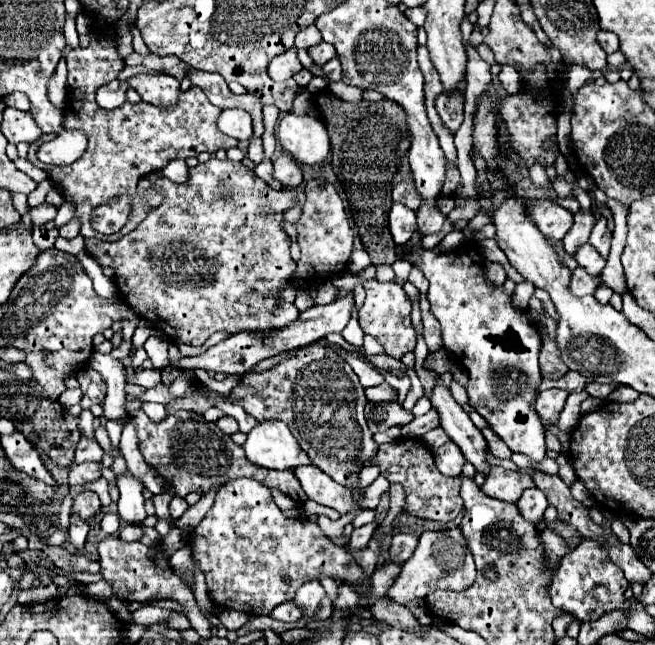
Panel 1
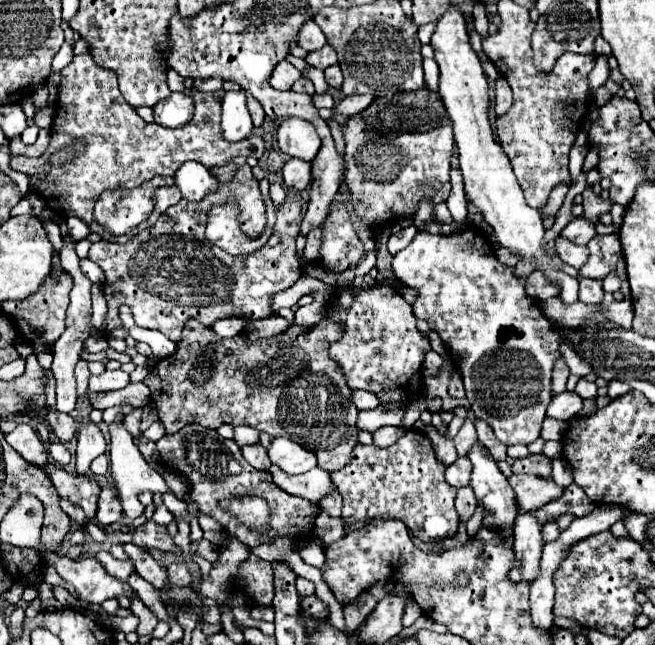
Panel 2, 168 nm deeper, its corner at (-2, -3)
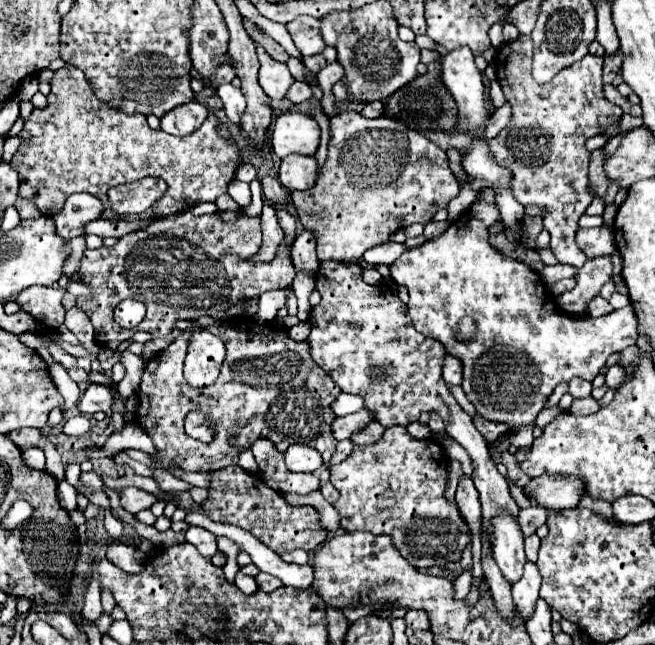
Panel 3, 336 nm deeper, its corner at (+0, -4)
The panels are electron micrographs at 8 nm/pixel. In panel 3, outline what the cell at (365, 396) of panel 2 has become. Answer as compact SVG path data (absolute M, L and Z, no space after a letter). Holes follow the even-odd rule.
M341 393L341 395L335 399L335 403L331 405L331 409L333 409L333 413L335 413L337 417L349 415L349 413L355 413L355 411L361 411L361 409L363 409L363 397Z

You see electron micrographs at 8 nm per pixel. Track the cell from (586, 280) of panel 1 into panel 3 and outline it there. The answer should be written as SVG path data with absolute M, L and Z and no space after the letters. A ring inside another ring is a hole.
M597 295L595 299L591 299L587 309L589 309L589 315L591 315L591 317L601 317L601 315L607 315L607 313L613 311L613 307L609 305L609 301L603 299L601 295Z

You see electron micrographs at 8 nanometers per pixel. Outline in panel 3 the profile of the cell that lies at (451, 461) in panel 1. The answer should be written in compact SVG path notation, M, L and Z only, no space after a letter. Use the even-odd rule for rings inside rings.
M463 475L459 479L459 485L457 485L457 505L459 505L459 511L461 515L465 517L473 537L479 541L479 527L481 527L481 515L479 515L479 493L475 491L475 485L473 485L473 479L469 475Z

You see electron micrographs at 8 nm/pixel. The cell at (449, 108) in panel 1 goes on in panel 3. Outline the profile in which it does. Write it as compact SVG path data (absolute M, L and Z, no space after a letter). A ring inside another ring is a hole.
M343 111L331 119L329 157L315 187L291 193L303 227L315 233L319 261L341 263L357 263L357 259L361 259L367 249L389 241L395 231L411 223L425 225L439 209L447 207L455 195L459 195L459 183L449 169L447 153L443 149L439 149L421 133L411 131L407 125L397 123L395 119L365 119L355 111Z

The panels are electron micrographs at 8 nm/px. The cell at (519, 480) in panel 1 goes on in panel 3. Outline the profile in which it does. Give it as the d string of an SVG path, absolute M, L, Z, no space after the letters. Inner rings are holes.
M541 475L531 479L523 491L541 507L547 509L567 509L577 507L581 495L585 493L585 485L577 477L565 475Z

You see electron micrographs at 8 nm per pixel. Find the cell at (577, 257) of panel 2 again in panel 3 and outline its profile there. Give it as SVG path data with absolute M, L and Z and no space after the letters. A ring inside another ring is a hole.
M519 35L515 41L497 49L493 67L499 85L513 107L513 117L509 125L491 139L489 147L497 163L511 169L515 199L523 207L545 207L547 213L543 215L543 225L551 233L551 249L557 261L581 267L587 257L575 243L575 231L579 217L593 201L587 183L591 155L585 149L585 139L599 135L601 127L611 119L619 119L623 111L617 105L611 105L603 95L603 57L585 55L581 61L559 71L549 83L539 85L531 79L531 55L533 45L529 35Z

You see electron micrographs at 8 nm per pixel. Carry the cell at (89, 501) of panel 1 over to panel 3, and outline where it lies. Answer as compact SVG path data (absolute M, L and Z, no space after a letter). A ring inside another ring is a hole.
M125 487L125 489L119 489L117 493L119 493L119 499L121 499L121 507L129 513L149 509L157 501L157 497L153 497L151 493L135 489L135 487Z

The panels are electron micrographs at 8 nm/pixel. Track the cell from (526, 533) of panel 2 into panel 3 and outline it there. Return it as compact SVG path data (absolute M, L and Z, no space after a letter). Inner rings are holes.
M527 561L523 567L523 577L513 583L513 601L517 611L527 619L535 609L535 601L539 599L541 575L535 563Z

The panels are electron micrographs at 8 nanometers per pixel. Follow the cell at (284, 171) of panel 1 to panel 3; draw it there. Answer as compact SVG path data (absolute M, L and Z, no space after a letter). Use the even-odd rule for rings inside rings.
M289 155L281 161L279 181L289 191L295 191L295 189L305 191L315 185L315 173L317 173L317 161L313 157Z

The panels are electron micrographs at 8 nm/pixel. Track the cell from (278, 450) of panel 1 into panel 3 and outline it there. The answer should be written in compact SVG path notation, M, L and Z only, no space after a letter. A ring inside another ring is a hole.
M295 443L289 445L289 449L283 453L285 457L285 465L289 471L293 473L313 473L315 469L319 469L323 465L319 451L313 451L313 447Z

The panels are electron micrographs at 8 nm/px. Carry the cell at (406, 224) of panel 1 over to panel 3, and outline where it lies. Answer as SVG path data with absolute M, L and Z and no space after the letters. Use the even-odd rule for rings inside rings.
M387 241L383 245L377 245L369 251L365 251L363 259L369 263L369 265L391 265L393 261L397 261L405 251L405 243L395 243L395 241Z

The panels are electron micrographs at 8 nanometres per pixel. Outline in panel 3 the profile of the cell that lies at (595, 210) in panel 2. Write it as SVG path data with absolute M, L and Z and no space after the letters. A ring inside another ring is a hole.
M597 149L591 153L591 163L589 163L589 185L593 189L593 195L595 197L603 197L605 195L605 189L609 185L609 179L605 177L605 171L603 171L603 161L607 159L605 151L603 149Z

